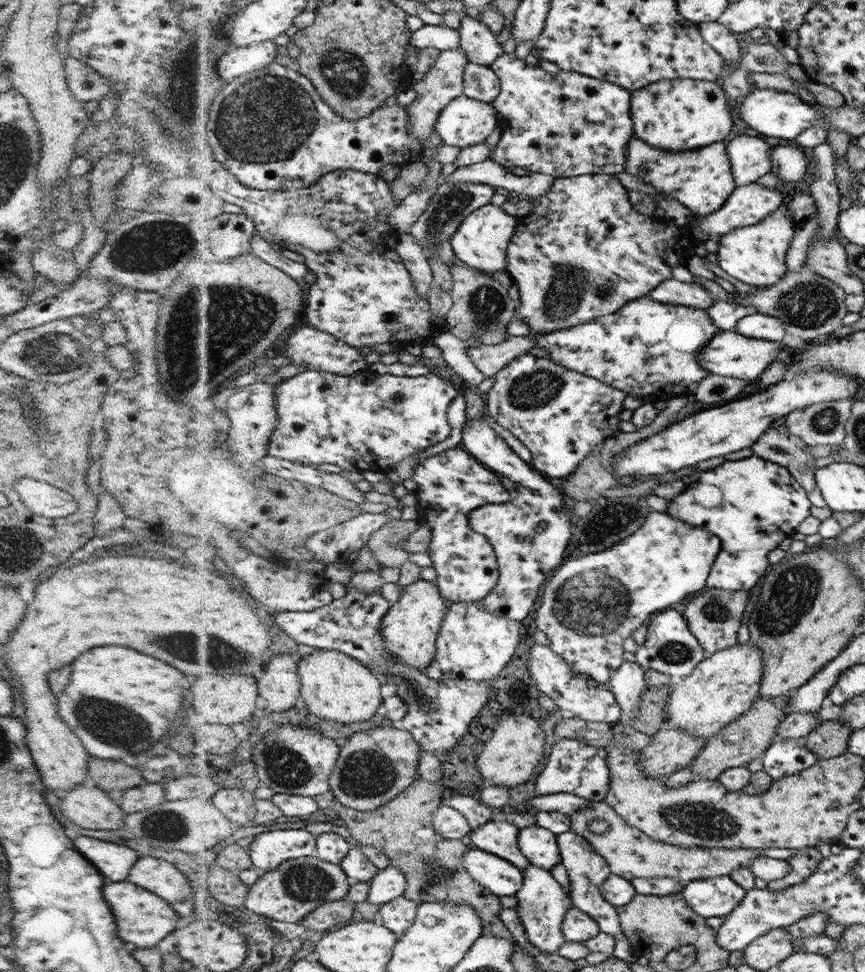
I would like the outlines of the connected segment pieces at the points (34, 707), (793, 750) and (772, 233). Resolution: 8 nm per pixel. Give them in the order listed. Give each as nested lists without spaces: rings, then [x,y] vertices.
[[[108,556],[92,560],[94,558],[86,558],[77,565],[53,569],[40,579],[24,618],[7,640],[6,666],[21,684],[26,709],[26,745],[46,791],[66,793],[89,778],[88,759],[91,756],[77,734],[58,715],[59,702],[48,682],[50,670],[60,670],[62,666],[72,664],[84,650],[118,644],[164,660],[184,674],[247,674],[254,675],[257,680],[268,670],[274,656],[278,656],[270,650],[274,644],[270,627],[252,610],[251,597],[246,594],[242,598],[231,585],[228,572],[209,557],[208,562],[212,562],[214,570],[218,570],[222,578],[208,570],[188,570],[176,562],[154,558]]]
[[[778,740],[762,755],[764,762],[763,771],[768,774],[773,782],[784,778],[784,776],[794,776],[800,771],[810,768],[820,756],[814,756],[814,752],[808,752],[808,748],[799,740]]]
[[[788,201],[758,224],[745,226],[744,229],[734,229],[720,236],[718,266],[726,274],[750,286],[777,285],[782,278],[786,278],[786,274],[789,273],[785,262],[786,253],[795,232],[803,226],[793,219],[787,206]]]

